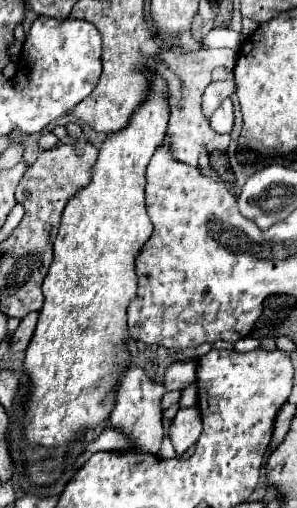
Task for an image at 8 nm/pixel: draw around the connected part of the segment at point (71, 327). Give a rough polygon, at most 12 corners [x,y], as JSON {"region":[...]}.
{"region":[[167,81],[63,209],[25,351],[29,477],[111,425]]}

